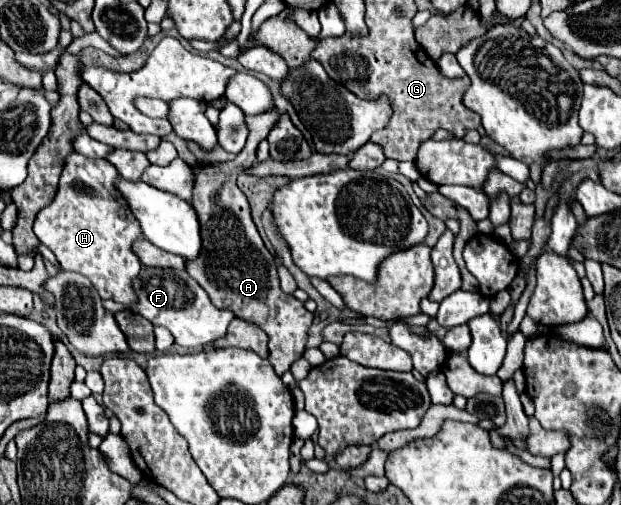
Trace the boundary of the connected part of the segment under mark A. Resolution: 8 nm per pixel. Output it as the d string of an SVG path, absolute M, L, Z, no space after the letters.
M277 108L263 114L245 116L249 136L243 152L237 154L233 162L213 164L215 178L197 178L191 206L195 206L197 218L201 222L203 248L199 258L195 258L193 262L185 260L185 270L199 282L199 286L209 294L211 302L217 308L233 310L237 318L249 324L257 324L269 336L268 360L273 364L275 374L283 376L291 368L291 364L303 356L313 314L305 310L303 302L295 300L279 288L275 258L261 242L261 236L251 220L249 202L235 184L237 174L243 170L243 166L253 166L257 146L261 140L267 138L269 130L277 124L277 118Z

